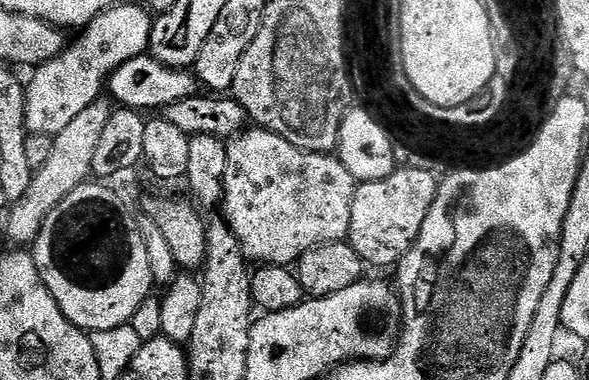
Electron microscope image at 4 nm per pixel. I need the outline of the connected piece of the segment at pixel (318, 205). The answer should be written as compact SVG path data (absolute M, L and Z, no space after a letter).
M257 126L247 127L238 133L226 145L228 154L228 170L226 171L226 194L224 197L224 219L229 224L231 230L236 234L238 241L242 243L242 254L247 261L253 262L258 266L290 266L300 259L308 250L312 250L321 244L331 244L337 240L346 240L350 235L350 223L352 222L352 198L356 181L352 174L348 174L348 166L339 160L337 155L325 152L309 152L300 150L292 146L292 142L284 142L280 134L270 131L269 128L259 128Z

